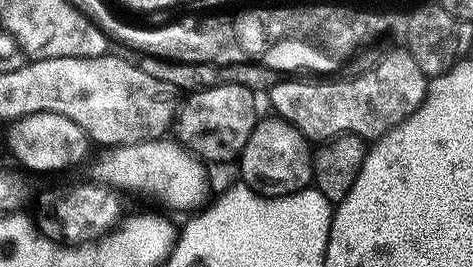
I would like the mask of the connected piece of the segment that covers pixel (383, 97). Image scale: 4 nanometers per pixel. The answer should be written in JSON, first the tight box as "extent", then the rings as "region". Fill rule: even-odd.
{"extent":[267,50,427,142],"region":[[[400,50],[385,56],[374,68],[353,76],[350,80],[333,80],[337,78],[321,78],[316,84],[316,79],[293,80],[297,78],[281,78],[267,90],[269,104],[274,108],[276,115],[295,126],[311,142],[324,142],[332,140],[334,136],[359,136],[366,141],[373,142],[390,132],[392,128],[402,124],[414,110],[425,100],[427,77],[415,58],[409,51]]]}

